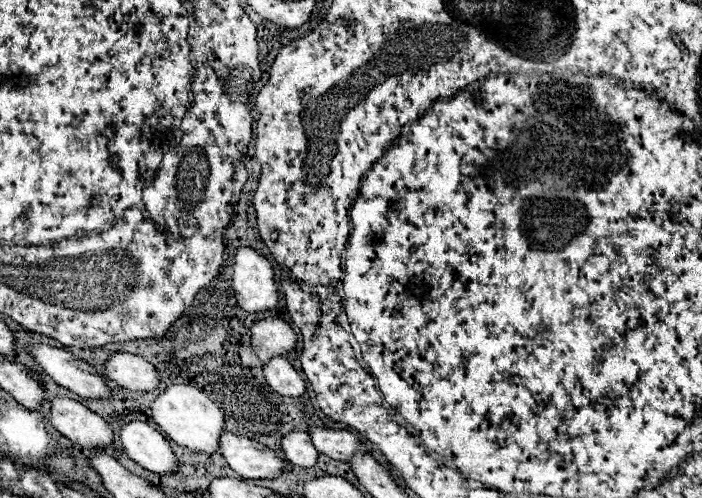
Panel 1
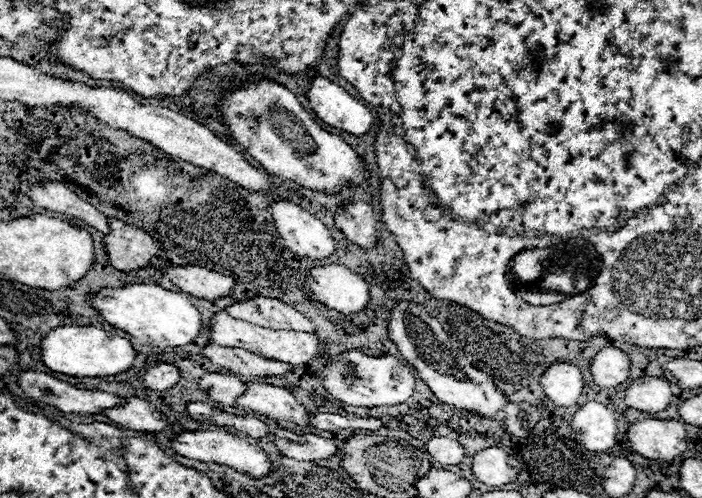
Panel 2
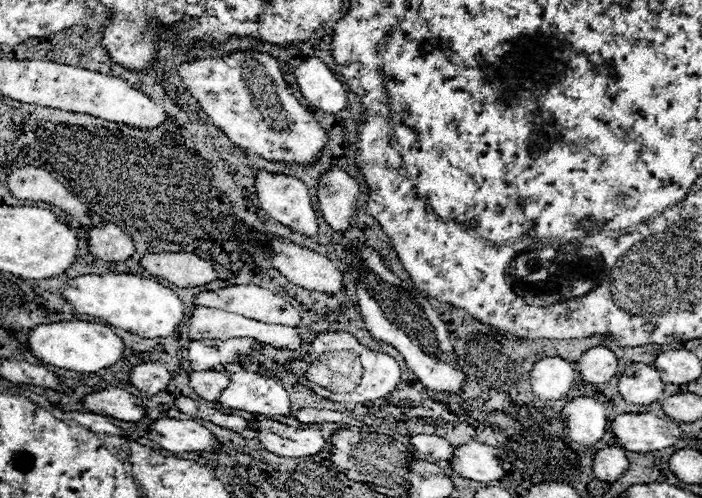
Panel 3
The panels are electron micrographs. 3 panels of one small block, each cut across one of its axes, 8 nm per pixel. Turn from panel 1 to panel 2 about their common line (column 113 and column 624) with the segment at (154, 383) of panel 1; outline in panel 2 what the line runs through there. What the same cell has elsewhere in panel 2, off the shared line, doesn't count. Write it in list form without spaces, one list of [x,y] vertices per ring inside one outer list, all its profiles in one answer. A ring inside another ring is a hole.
[[[602,348],[590,362],[590,372],[600,388],[614,388],[628,380],[630,360],[618,348]]]

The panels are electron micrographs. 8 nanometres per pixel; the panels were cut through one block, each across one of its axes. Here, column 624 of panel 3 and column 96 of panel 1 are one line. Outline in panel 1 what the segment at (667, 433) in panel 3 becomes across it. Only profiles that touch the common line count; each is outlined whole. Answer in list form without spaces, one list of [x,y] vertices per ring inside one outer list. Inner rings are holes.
[[[70,398],[50,400],[50,422],[62,436],[70,438],[80,448],[104,450],[114,442],[110,424],[84,404]]]

